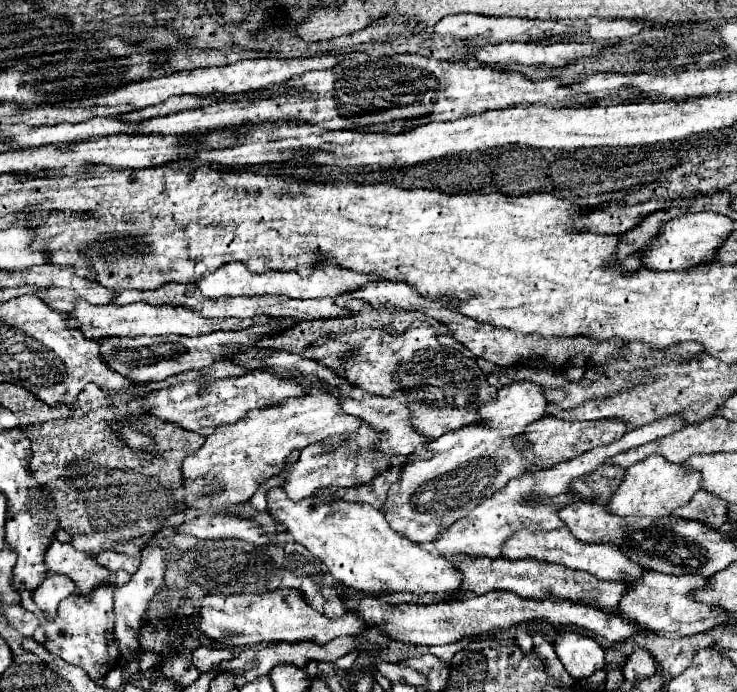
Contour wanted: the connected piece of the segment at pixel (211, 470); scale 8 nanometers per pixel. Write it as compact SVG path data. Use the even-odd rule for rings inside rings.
M310 391L302 399L286 399L278 405L268 405L264 409L248 411L238 423L232 425L220 425L206 441L204 445L184 459L182 465L182 477L184 477L184 489L186 489L186 505L196 509L216 509L216 507L228 507L236 503L246 503L256 489L270 479L272 475L278 475L284 469L286 457L292 451L302 451L308 445L324 445L330 437L342 437L352 435L360 427L360 419L352 417L342 411L340 399L326 391Z

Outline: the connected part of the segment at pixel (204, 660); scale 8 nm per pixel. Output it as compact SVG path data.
M200 645L198 649L194 649L192 653L192 663L204 673L204 671L212 671L212 667L216 667L222 661L232 659L232 651L230 649L218 649L212 645Z

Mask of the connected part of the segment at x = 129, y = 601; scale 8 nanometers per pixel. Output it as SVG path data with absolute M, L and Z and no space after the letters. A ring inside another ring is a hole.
M150 543L142 549L142 557L140 557L140 567L138 571L132 575L130 583L126 583L124 587L116 587L114 591L114 613L116 613L116 641L120 647L120 661L122 665L126 663L126 655L134 653L138 649L136 643L136 631L140 629L142 623L142 615L146 611L148 601L156 595L156 591L160 589L162 581L164 581L164 569L166 569L166 561L168 561L170 553L166 549L162 549L158 543Z

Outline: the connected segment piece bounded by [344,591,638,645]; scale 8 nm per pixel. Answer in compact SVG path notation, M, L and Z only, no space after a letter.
M490 591L484 595L474 595L470 599L460 599L460 601L442 601L442 603L432 603L432 605L386 605L384 599L378 597L362 597L358 599L346 599L346 607L356 607L360 611L360 617L368 625L378 625L384 635L404 641L404 643L414 643L414 645L446 645L454 643L462 637L470 635L480 635L480 633L490 633L494 629L506 629L512 625L520 623L530 623L530 621L546 621L552 625L576 625L582 629L590 629L602 637L606 637L610 643L618 643L628 639L632 633L638 631L636 625L628 623L620 615L608 615L596 607L584 607L580 603L556 603L556 599L520 599L518 595L512 595L510 591Z

